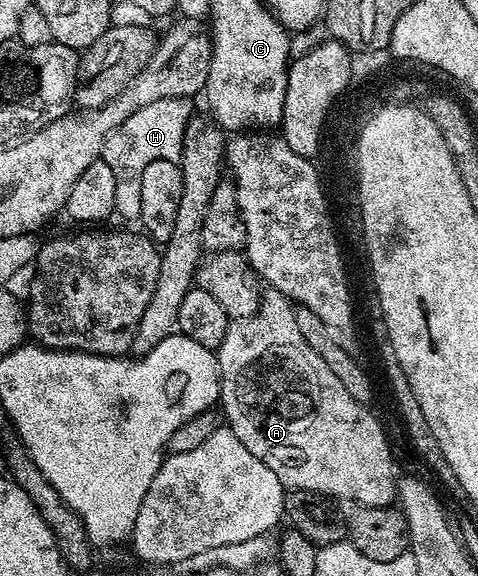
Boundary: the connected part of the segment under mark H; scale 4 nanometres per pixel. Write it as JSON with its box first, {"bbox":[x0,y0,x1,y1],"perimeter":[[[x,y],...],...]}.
{"bbox":[102,98,194,219],"perimeter":[[[186,98],[154,100],[146,108],[138,108],[104,141],[102,160],[114,172],[114,200],[119,217],[139,219],[142,212],[142,172],[154,160],[179,162],[184,155],[184,133],[194,117],[193,103]]]}

